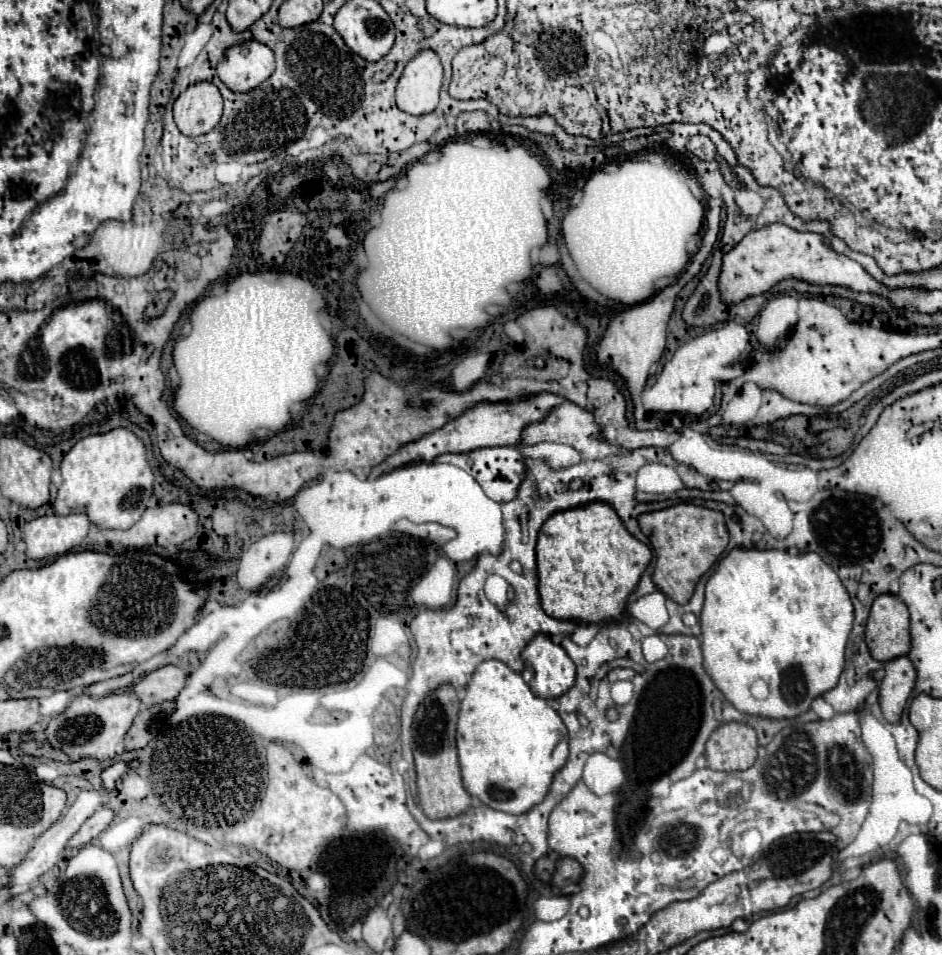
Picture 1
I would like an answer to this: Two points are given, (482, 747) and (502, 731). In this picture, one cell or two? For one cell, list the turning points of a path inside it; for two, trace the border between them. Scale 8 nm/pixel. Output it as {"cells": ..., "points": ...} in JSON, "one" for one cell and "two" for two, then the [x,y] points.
{"cells":"one","points":[[488,738]]}

